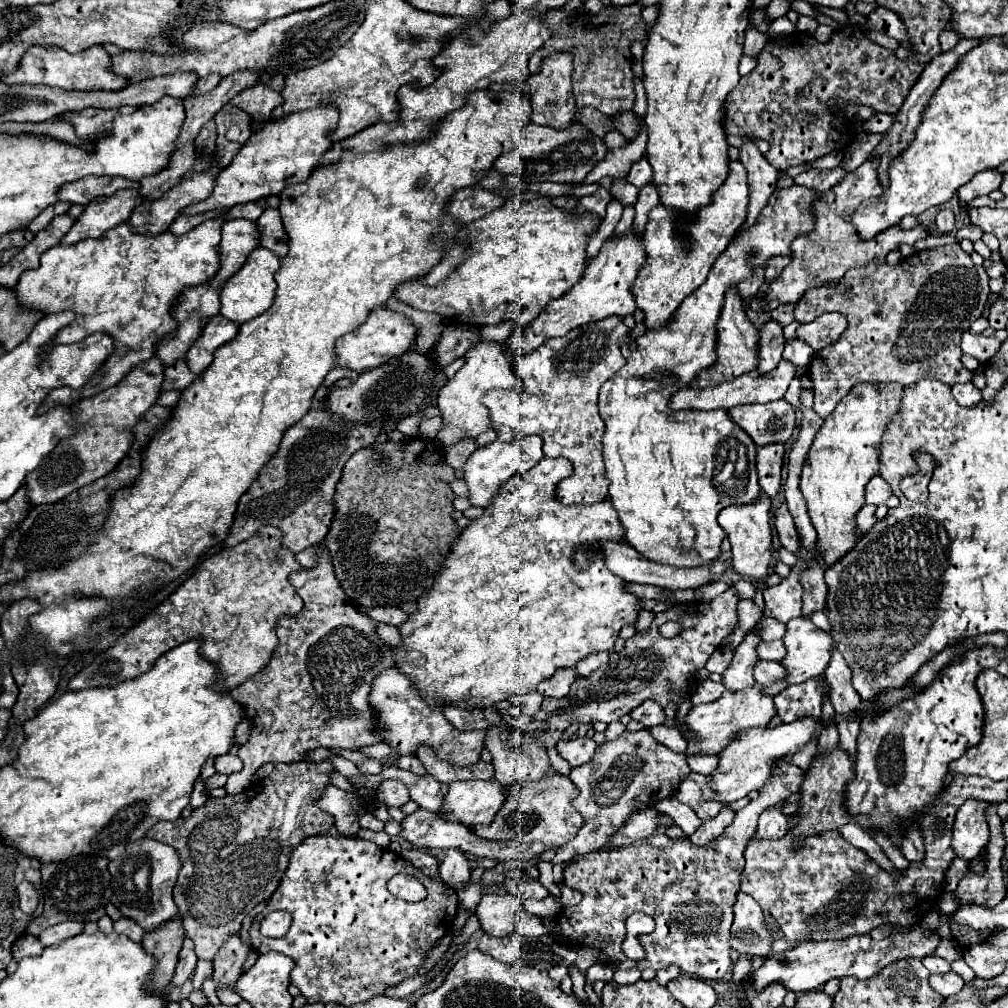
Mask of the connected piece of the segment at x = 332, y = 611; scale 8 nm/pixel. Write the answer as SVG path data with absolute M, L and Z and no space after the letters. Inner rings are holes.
M322 543L318 545L318 565L312 569L294 571L290 575L290 583L304 601L302 611L296 615L282 615L278 619L278 645L272 651L268 665L258 671L256 677L250 677L240 687L232 689L232 697L244 705L244 713L252 721L250 739L238 751L244 769L240 773L232 773L226 783L226 791L232 795L244 791L250 783L250 777L264 763L302 761L306 751L316 747L358 749L380 743L380 735L372 731L376 717L368 707L368 691L374 677L394 663L388 645L376 635L376 621L362 615L348 599L344 599L342 587L334 577L332 557Z

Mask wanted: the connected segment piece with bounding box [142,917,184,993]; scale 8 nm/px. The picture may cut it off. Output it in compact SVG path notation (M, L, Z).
M180 917L144 935L142 939L144 951L156 957L156 969L152 973L152 991L160 993L170 983L174 967L178 963L182 939L184 939L184 929L180 927Z

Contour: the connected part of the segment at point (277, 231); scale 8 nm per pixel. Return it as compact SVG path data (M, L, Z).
M266 209L258 217L256 227L260 233L260 247L270 249L278 257L284 257L288 253L288 235L284 233L278 209Z

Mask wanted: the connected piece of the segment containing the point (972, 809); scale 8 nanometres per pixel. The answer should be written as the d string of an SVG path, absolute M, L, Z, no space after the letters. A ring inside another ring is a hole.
M968 799L956 813L952 849L960 859L968 863L978 857L988 843L988 823L984 819L986 807L988 803L984 801Z

